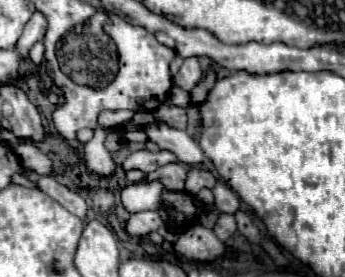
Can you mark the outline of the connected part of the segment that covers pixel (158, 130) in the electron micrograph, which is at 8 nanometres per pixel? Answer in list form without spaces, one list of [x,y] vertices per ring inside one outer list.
[[[156,122],[146,128],[146,134],[162,150],[170,150],[176,158],[188,166],[200,166],[206,162],[206,156],[196,140],[192,140],[184,130],[176,130],[164,122]]]

